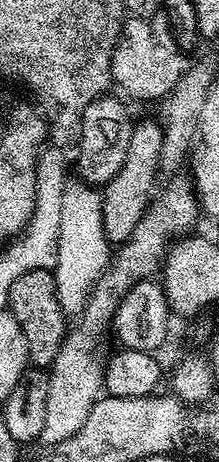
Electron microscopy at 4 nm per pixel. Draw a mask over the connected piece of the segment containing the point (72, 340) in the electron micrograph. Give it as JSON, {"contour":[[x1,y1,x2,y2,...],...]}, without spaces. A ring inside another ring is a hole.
{"contour":[[175,177,170,180,171,183,164,189,163,193,154,198,152,206,148,208,145,217,141,217,141,221,137,225,137,229,133,229,133,237,129,237,114,252,113,258,105,272,100,276,98,282,92,288,87,298,87,304,83,307,81,314,78,316,79,324,72,326,66,337,63,339,61,349,57,353,57,357,52,361,49,374,47,376,47,396,45,397,45,429,41,429,38,442,40,444,54,445,65,441,69,437,73,437,73,433,77,433,77,429,81,429,81,425,85,425,85,421,89,418,89,413,93,409,93,405,104,394,103,386,103,368,101,359,99,363,99,334,103,331,103,326,108,326,109,320,112,318,113,312,118,307,120,301,123,300,123,294,135,283,141,282,143,279,154,276,160,270,164,261,164,256,173,241,180,237,186,236,191,226,198,219,201,219,201,208,196,192,193,190,193,183,190,178]]}

